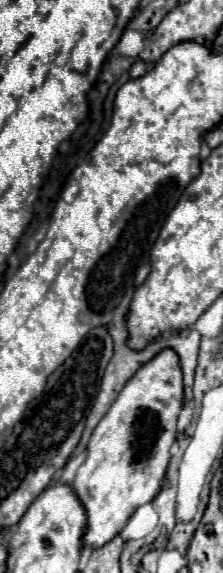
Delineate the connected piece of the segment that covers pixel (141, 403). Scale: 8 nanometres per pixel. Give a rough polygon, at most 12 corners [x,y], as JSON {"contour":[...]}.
{"contour":[[176,352],[128,380],[70,484],[96,550],[152,502],[182,410]]}

